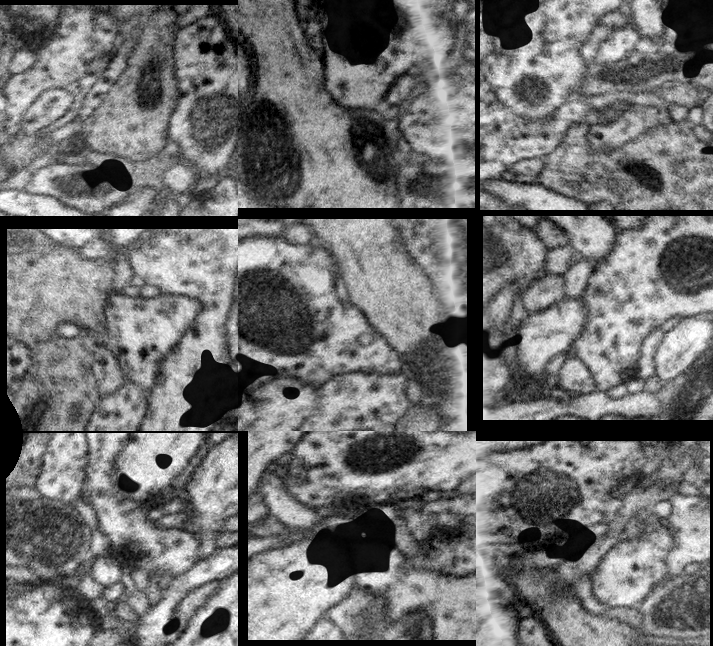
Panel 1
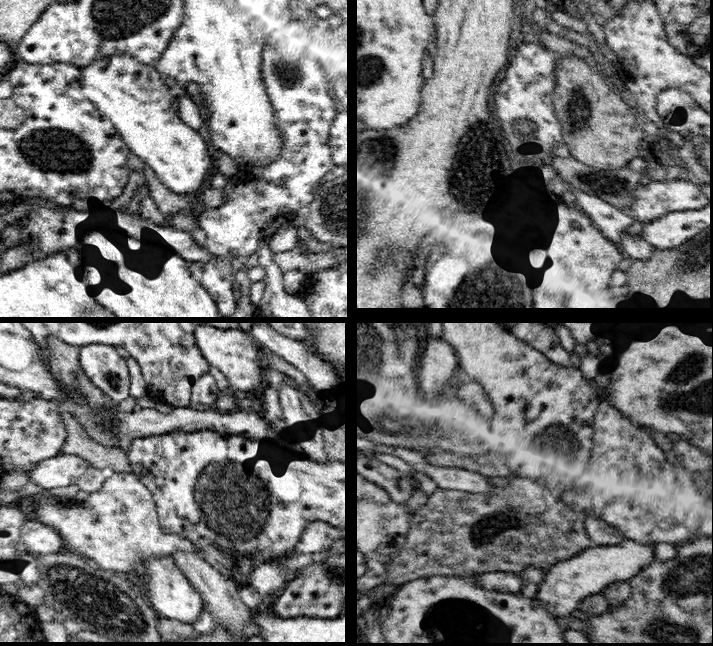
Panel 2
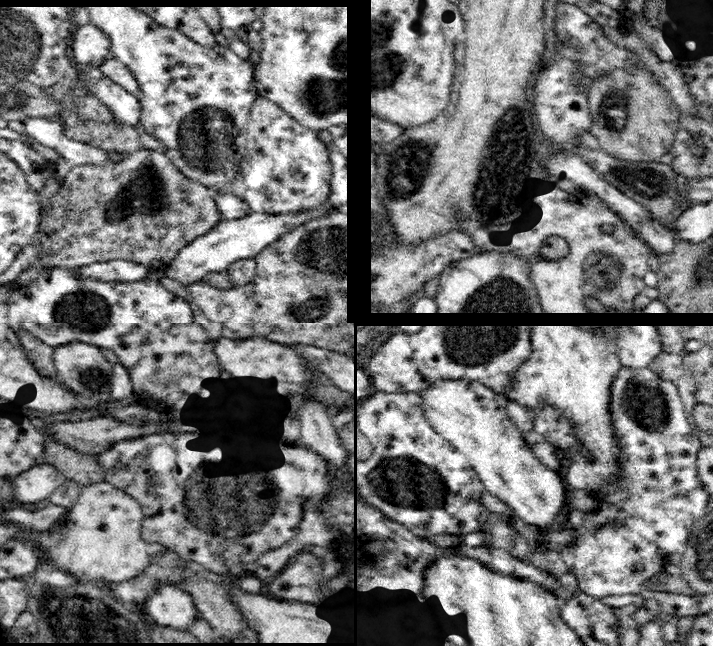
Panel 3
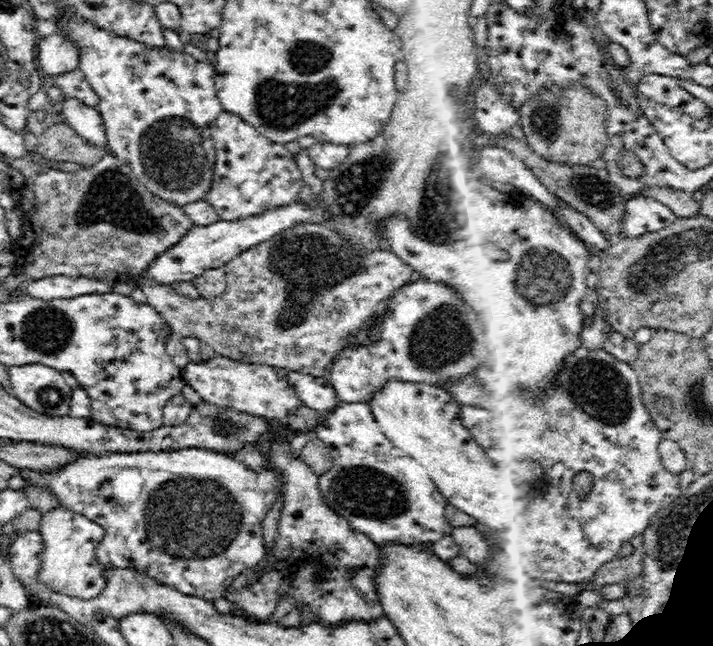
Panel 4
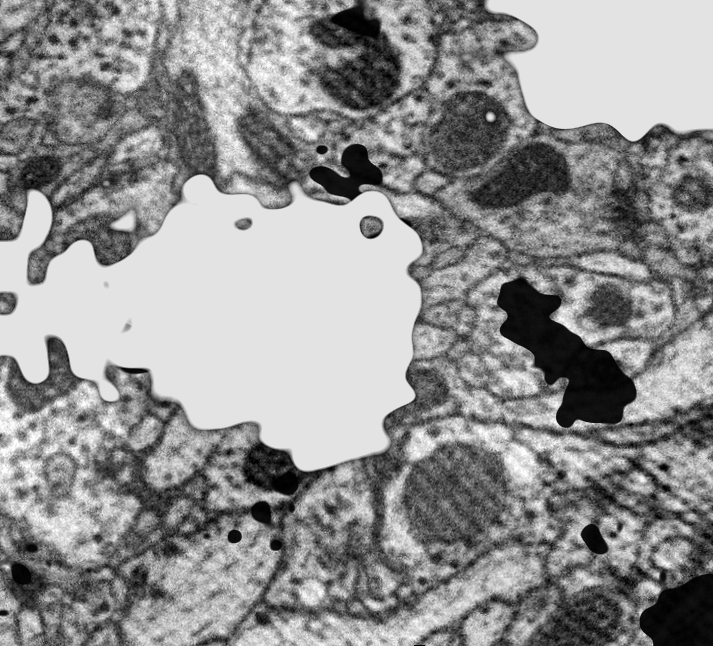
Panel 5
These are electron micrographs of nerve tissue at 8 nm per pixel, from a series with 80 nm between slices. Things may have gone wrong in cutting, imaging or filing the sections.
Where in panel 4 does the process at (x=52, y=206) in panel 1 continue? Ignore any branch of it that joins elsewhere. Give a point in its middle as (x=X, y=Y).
(x=642, y=215)

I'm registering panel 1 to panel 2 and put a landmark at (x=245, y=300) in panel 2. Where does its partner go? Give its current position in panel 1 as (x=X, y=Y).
(x=152, y=627)

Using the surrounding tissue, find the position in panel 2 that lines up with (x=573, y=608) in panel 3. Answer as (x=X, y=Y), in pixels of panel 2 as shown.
(x=201, y=267)

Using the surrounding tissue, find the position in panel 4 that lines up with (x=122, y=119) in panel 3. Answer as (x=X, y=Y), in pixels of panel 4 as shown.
(x=87, y=131)

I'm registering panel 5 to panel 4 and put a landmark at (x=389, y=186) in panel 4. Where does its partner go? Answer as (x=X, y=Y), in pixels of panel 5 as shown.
(x=249, y=158)

